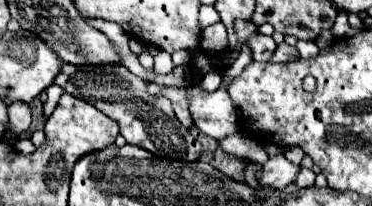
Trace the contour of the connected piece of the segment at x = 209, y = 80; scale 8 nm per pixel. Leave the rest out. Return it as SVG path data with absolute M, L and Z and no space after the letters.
M212 71L204 75L201 84L204 91L216 91L222 82L223 73L221 71Z

